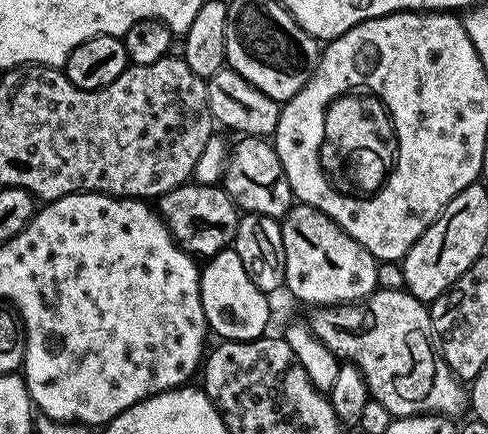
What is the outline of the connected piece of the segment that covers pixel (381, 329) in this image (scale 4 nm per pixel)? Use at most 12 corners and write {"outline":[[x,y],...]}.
{"outline":[[406,289],[317,306],[311,331],[395,418],[456,416],[464,383]]}

